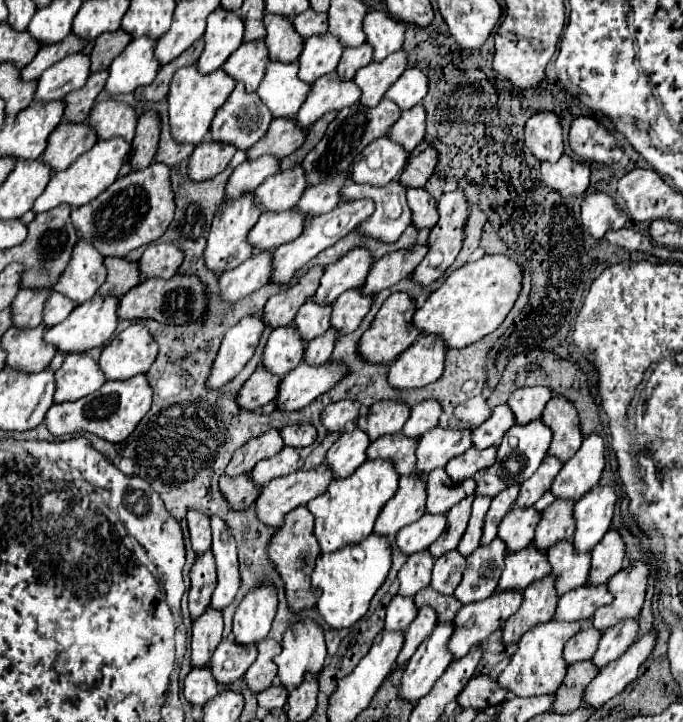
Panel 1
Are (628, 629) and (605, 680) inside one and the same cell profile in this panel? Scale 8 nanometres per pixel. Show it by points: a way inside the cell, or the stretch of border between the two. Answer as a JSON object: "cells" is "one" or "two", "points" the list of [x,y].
{"cells":"two","points":[[599,670],[604,669],[604,667],[613,663],[616,659],[622,657],[628,650],[628,647],[638,638]]}

